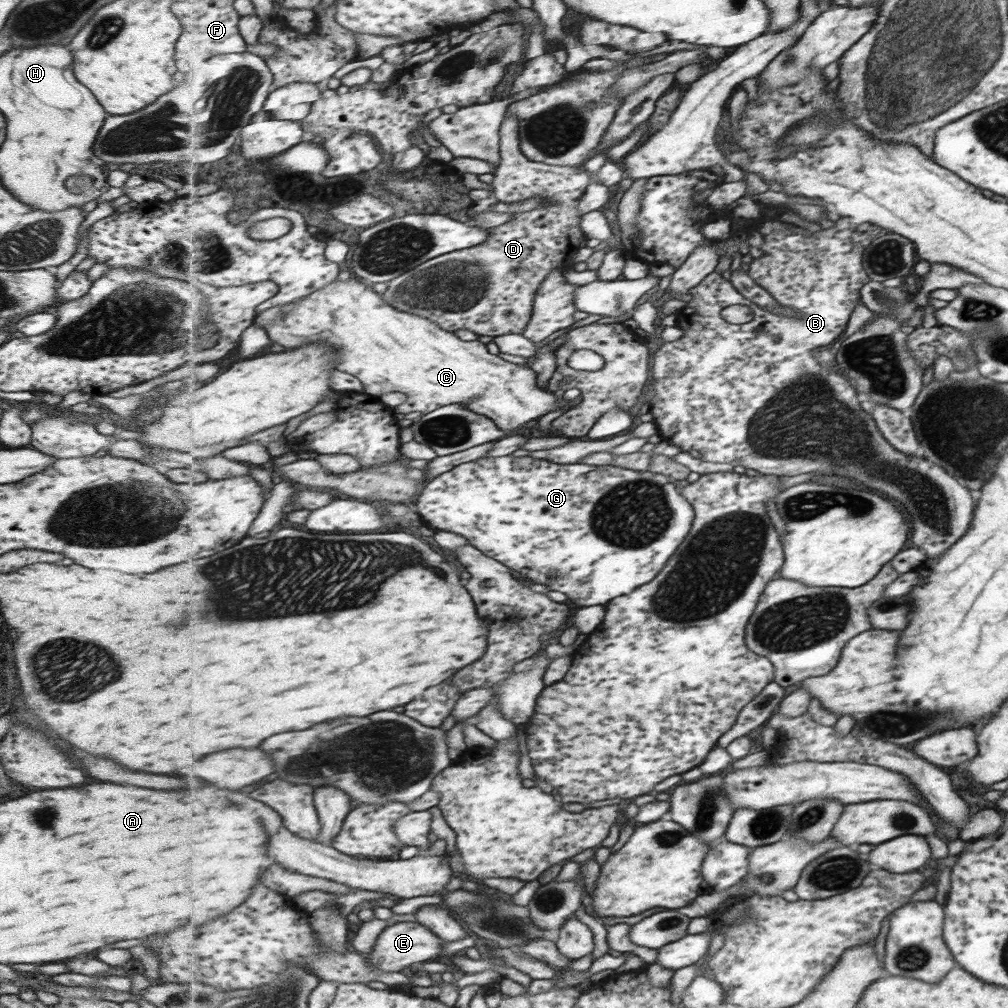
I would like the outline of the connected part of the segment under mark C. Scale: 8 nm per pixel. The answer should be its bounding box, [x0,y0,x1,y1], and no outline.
[255,275,569,432]

